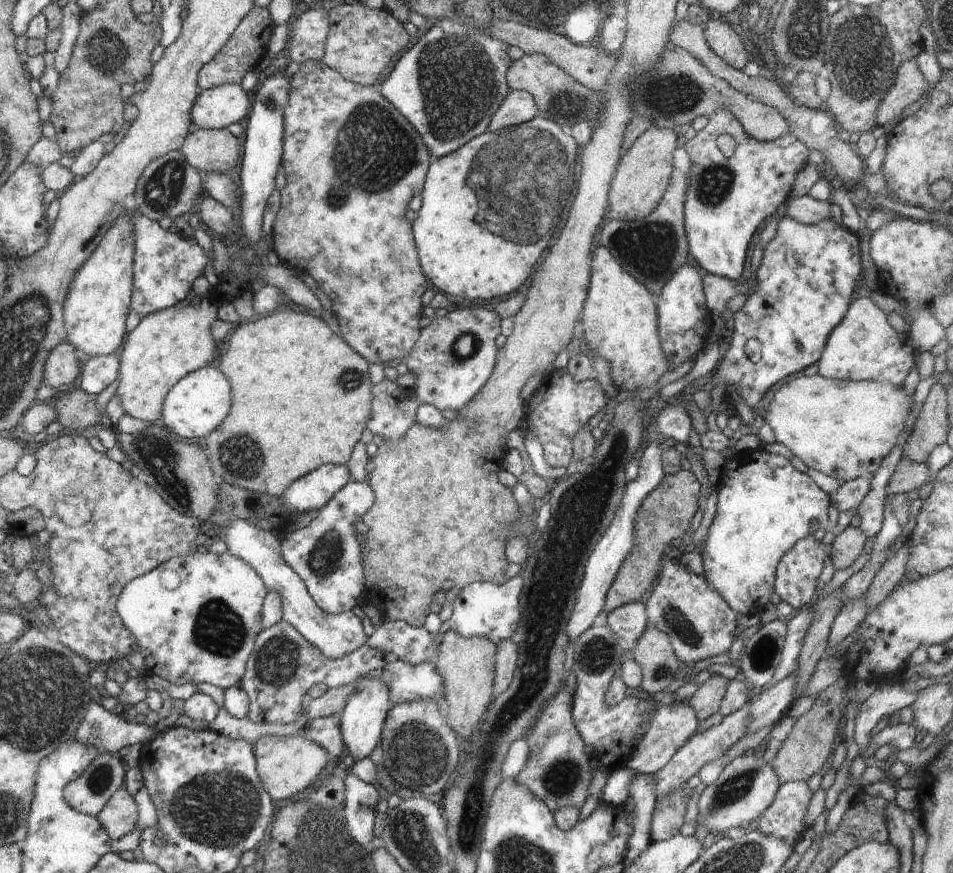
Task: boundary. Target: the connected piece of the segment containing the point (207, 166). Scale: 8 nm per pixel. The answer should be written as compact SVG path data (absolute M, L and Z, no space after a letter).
M192 128L180 150L190 166L205 175L228 173L240 158L238 139L228 129Z

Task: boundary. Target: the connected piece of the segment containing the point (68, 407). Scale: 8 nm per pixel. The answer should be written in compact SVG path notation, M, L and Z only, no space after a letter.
M81 388L60 396L53 405L57 410L57 422L66 432L78 434L98 422L107 423L105 414L100 413L97 395L84 392Z

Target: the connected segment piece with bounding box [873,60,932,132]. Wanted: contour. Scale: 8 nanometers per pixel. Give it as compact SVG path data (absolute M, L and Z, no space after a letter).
M906 61L898 67L894 84L883 96L875 110L873 124L879 132L886 122L900 116L910 104L919 101L928 94L932 87L931 81L925 78L914 61Z

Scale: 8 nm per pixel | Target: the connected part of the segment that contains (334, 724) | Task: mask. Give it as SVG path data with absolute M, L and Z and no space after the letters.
M320 717L310 721L300 731L300 736L319 744L331 757L346 754L338 718Z

